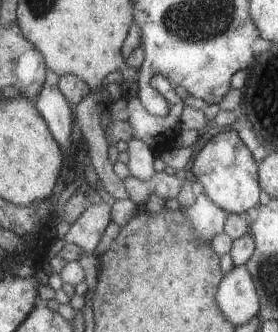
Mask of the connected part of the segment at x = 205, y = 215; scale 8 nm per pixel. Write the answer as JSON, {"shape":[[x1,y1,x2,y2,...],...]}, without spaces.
{"shape":[[200,188,197,189,195,202,182,213,191,221,196,235,207,241,223,231,224,222,228,213,220,209]]}

